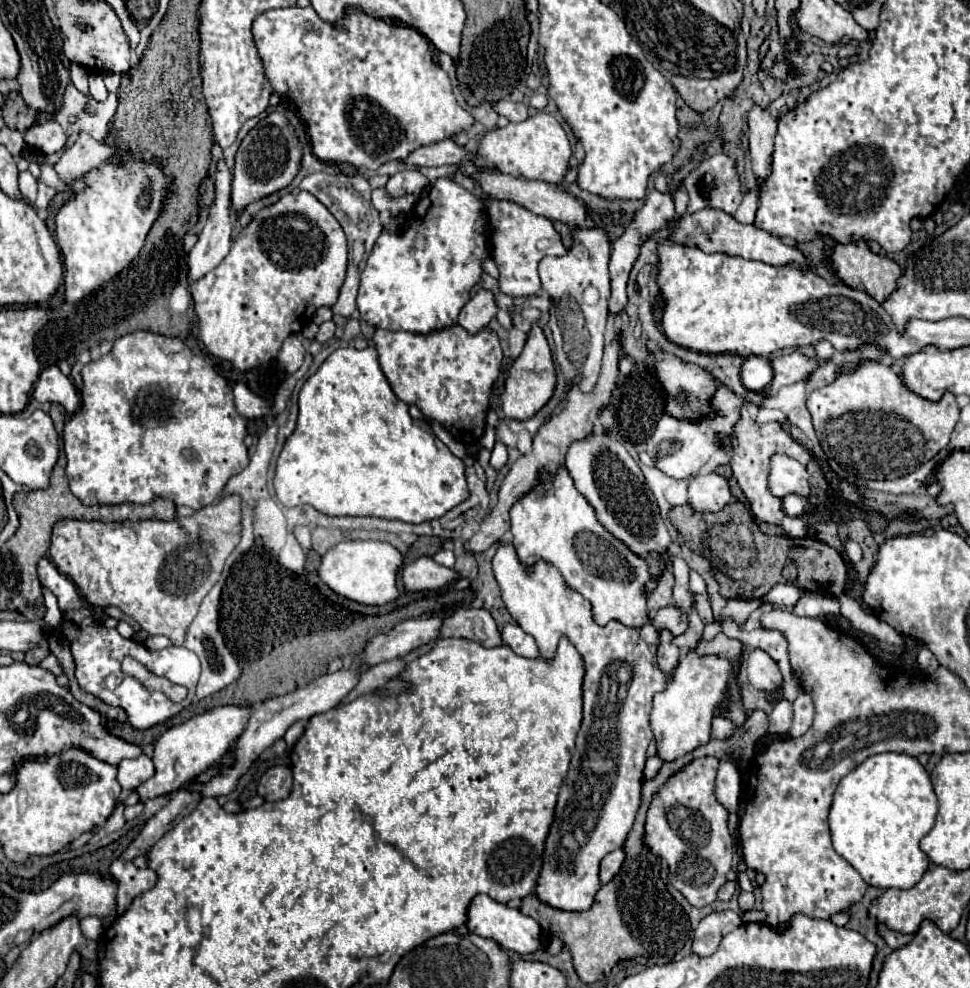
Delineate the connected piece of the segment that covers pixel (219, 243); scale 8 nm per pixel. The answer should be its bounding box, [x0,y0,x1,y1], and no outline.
[189,158,231,280]

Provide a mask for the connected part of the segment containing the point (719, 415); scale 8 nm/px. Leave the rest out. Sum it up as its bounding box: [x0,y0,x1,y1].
[647,386,743,480]

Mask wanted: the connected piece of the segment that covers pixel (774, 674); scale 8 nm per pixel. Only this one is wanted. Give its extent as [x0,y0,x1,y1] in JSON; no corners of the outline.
[747,650,781,692]

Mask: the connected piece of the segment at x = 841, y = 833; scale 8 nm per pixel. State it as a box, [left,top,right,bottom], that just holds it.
[829,754,937,890]

